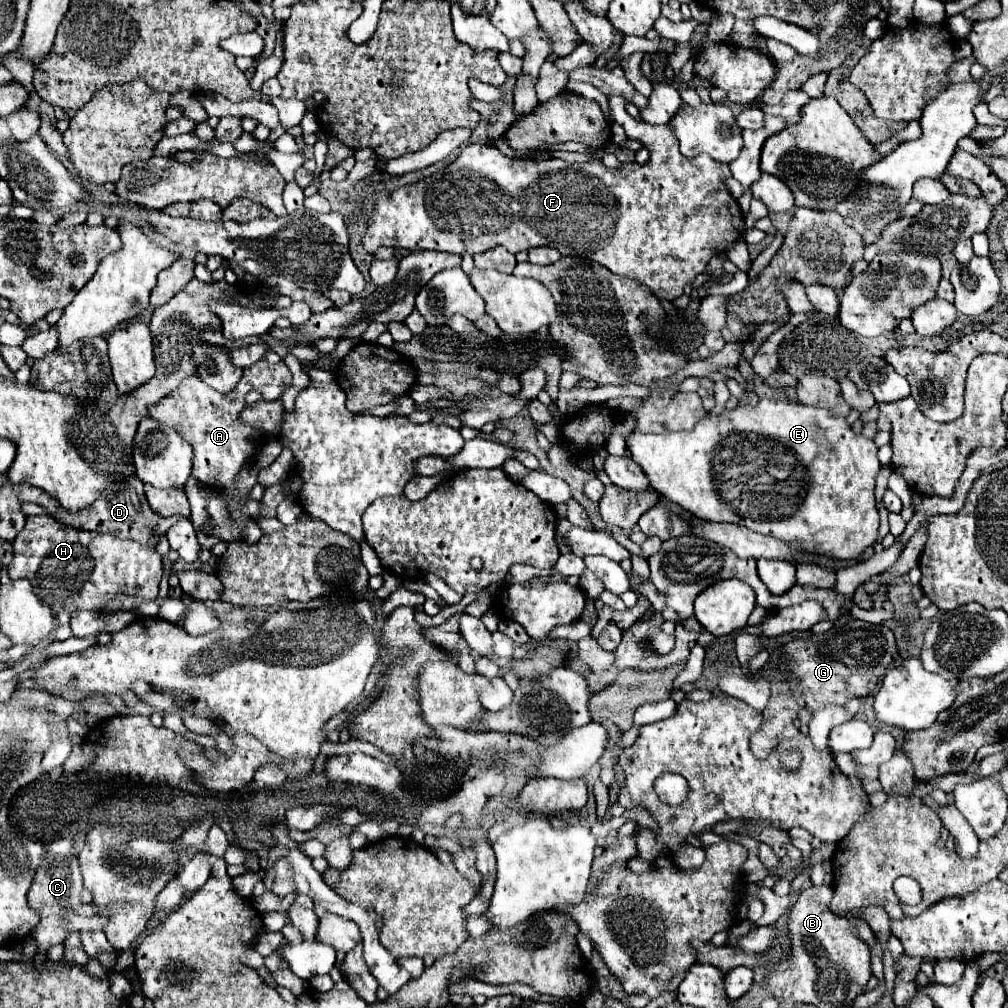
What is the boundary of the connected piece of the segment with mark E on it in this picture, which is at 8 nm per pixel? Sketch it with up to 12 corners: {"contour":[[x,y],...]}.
{"contour":[[760,397],[626,439],[688,513],[800,551],[878,541],[878,447]]}

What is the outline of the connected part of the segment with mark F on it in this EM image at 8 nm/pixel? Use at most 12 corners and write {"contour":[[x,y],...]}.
{"contour":[[472,143],[368,199],[362,237],[476,255],[554,247],[680,297],[746,229],[728,163],[510,159]]}

